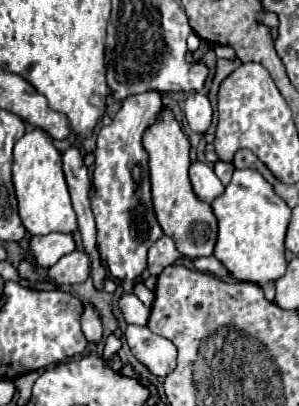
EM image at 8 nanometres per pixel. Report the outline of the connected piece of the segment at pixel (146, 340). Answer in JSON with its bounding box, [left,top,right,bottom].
[125,324,177,378]

